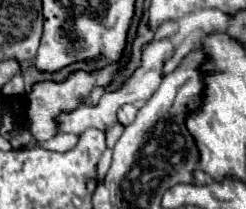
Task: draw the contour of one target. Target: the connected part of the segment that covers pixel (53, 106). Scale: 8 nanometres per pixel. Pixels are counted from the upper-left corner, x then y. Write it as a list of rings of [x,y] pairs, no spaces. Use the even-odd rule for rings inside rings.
[[[106,65],[102,71],[94,71],[94,73],[72,73],[64,83],[52,83],[52,81],[44,81],[44,83],[36,83],[32,93],[26,97],[26,113],[30,117],[30,131],[34,135],[34,139],[38,141],[46,141],[52,139],[58,129],[56,129],[56,117],[60,117],[60,113],[64,113],[64,109],[76,109],[76,105],[80,105],[80,101],[86,101],[86,97],[90,97],[94,87],[108,87],[112,83],[114,73],[118,71],[118,65]]]

